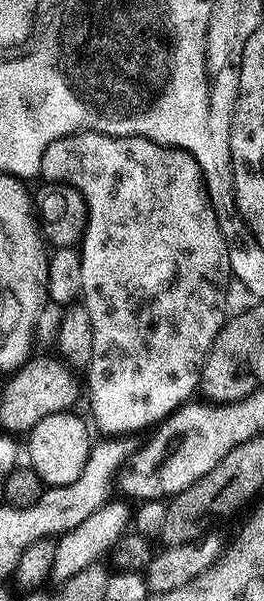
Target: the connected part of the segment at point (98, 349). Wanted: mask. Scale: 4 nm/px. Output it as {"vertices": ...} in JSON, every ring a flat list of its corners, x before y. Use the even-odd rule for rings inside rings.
{"vertices":[[82,131,54,141,50,149,42,153,40,175,49,183,68,183,78,189,88,206,88,224,78,250,82,267,82,306,90,313,90,325,94,325,94,357,86,369,88,403,92,406,91,422,94,427,96,422,95,430,100,430,99,434,104,437,132,437,137,434,135,431,147,432,163,423,197,394,206,357,226,322,224,310,228,307,228,282,231,284,234,276,230,269,230,253,226,253,226,241,222,237,222,229,218,229,218,217,214,217,202,169,190,153,178,147,155,143,141,135,107,135,97,131]]}

